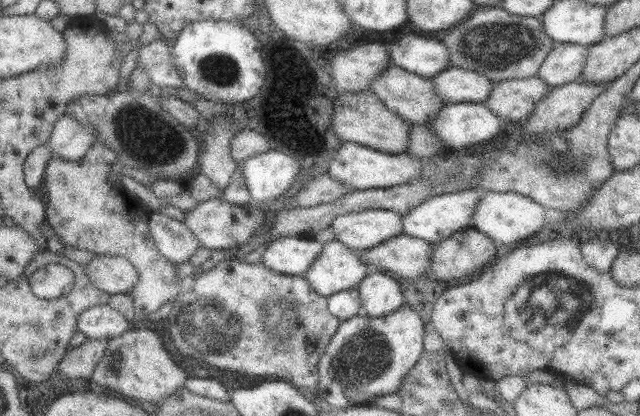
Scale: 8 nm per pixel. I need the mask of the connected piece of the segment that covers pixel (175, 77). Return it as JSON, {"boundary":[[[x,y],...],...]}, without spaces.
{"boundary":[[[160,39],[138,48],[136,67],[146,71],[150,82],[165,91],[173,92],[183,87],[183,80],[171,65],[170,45]]]}

